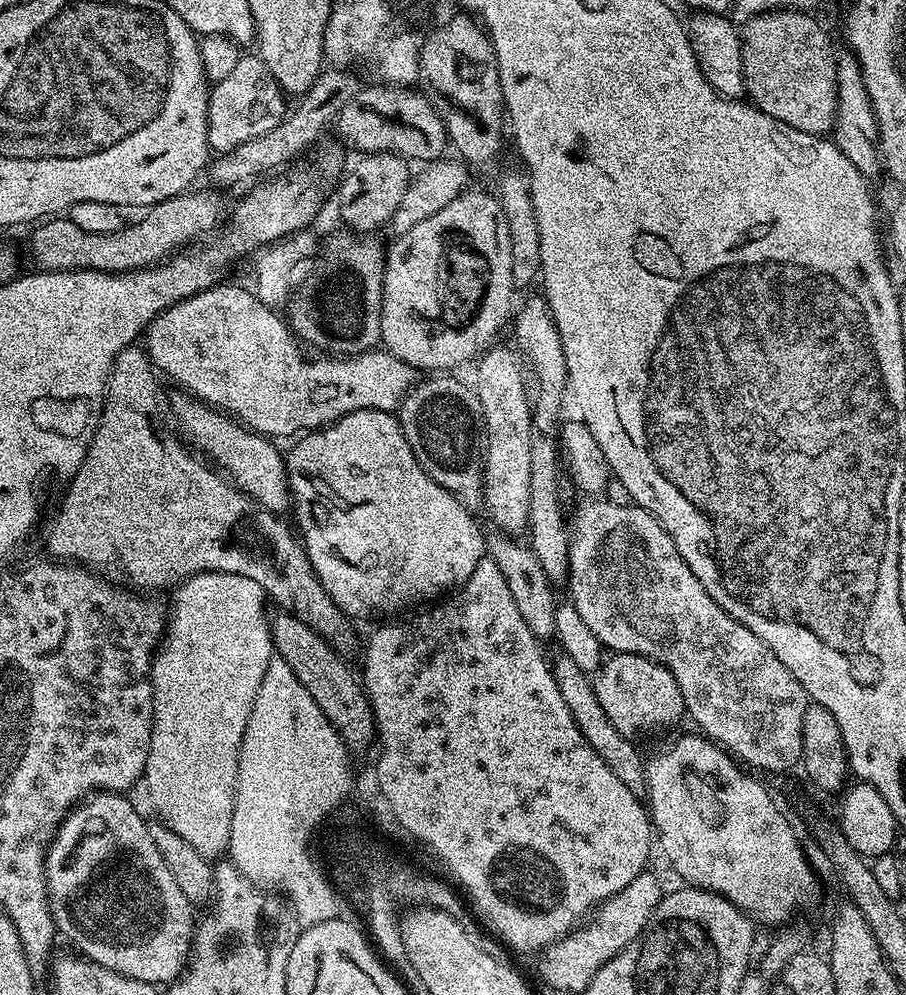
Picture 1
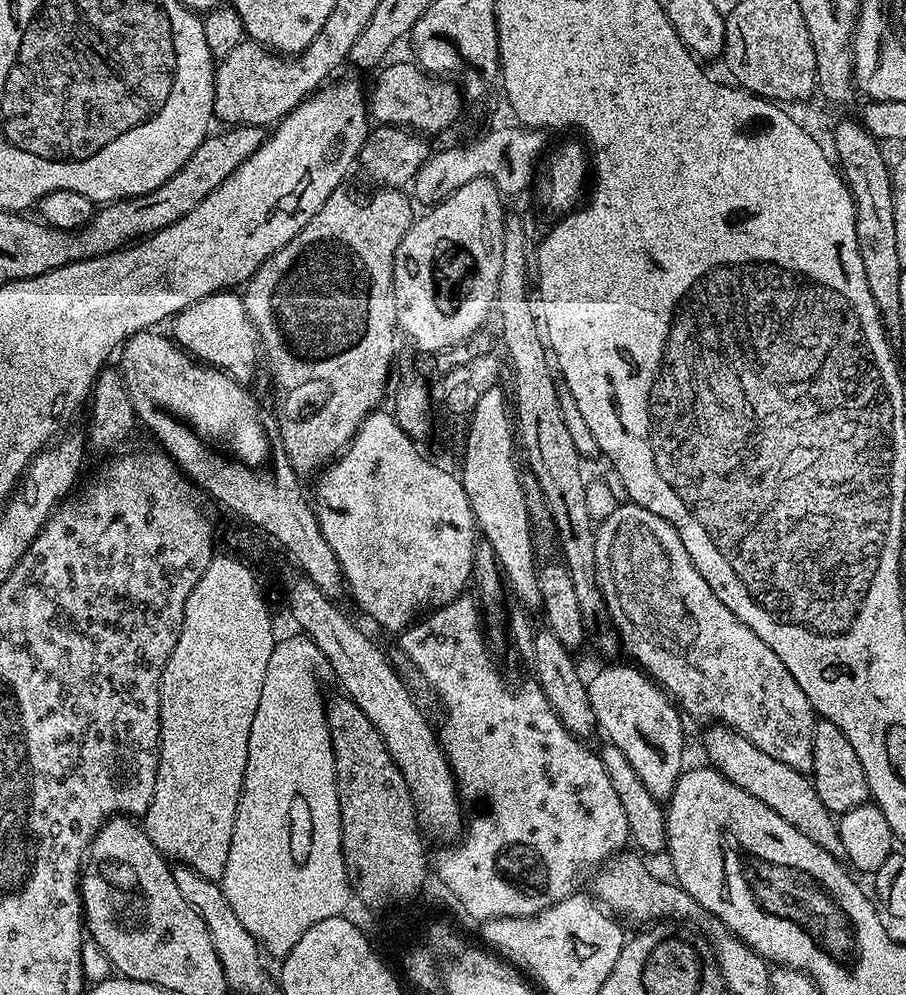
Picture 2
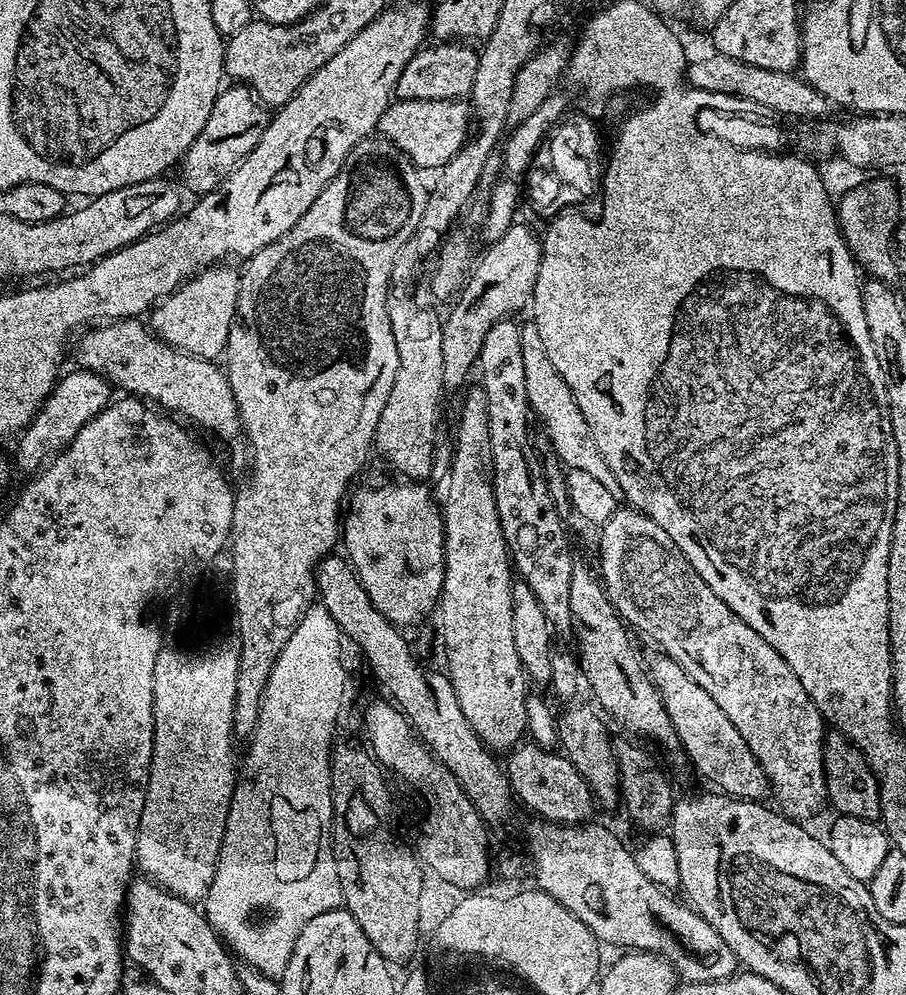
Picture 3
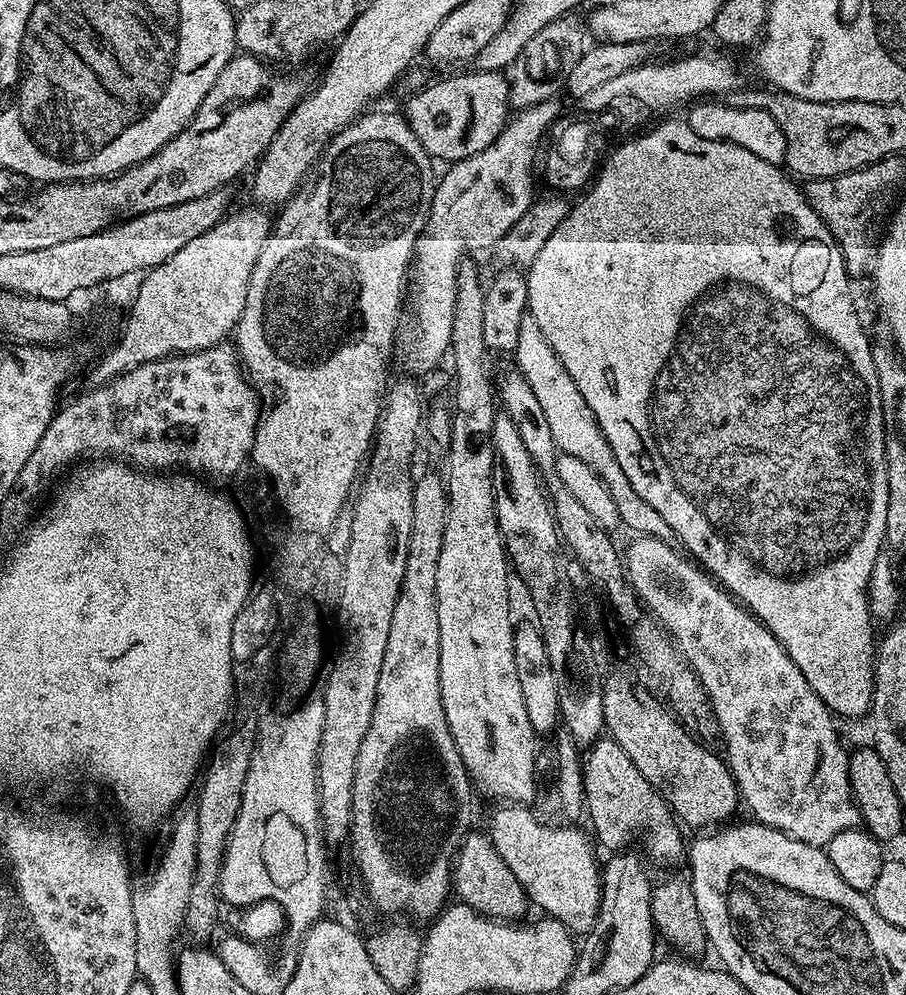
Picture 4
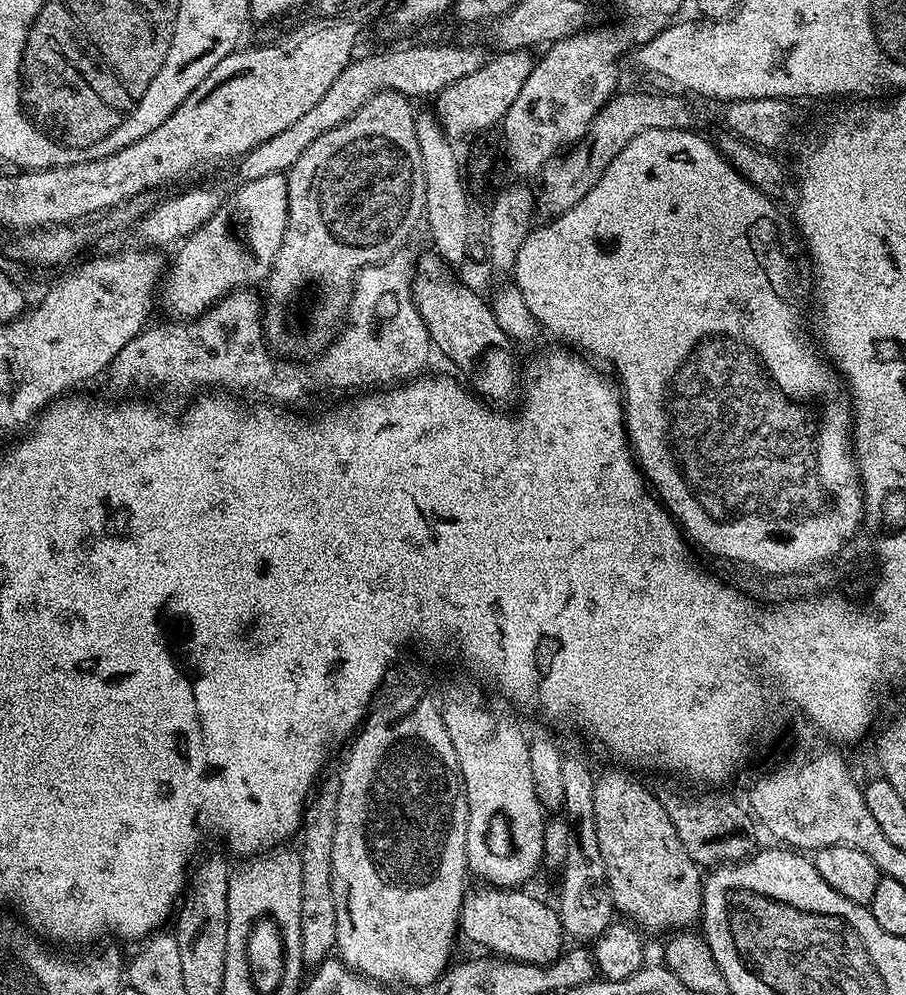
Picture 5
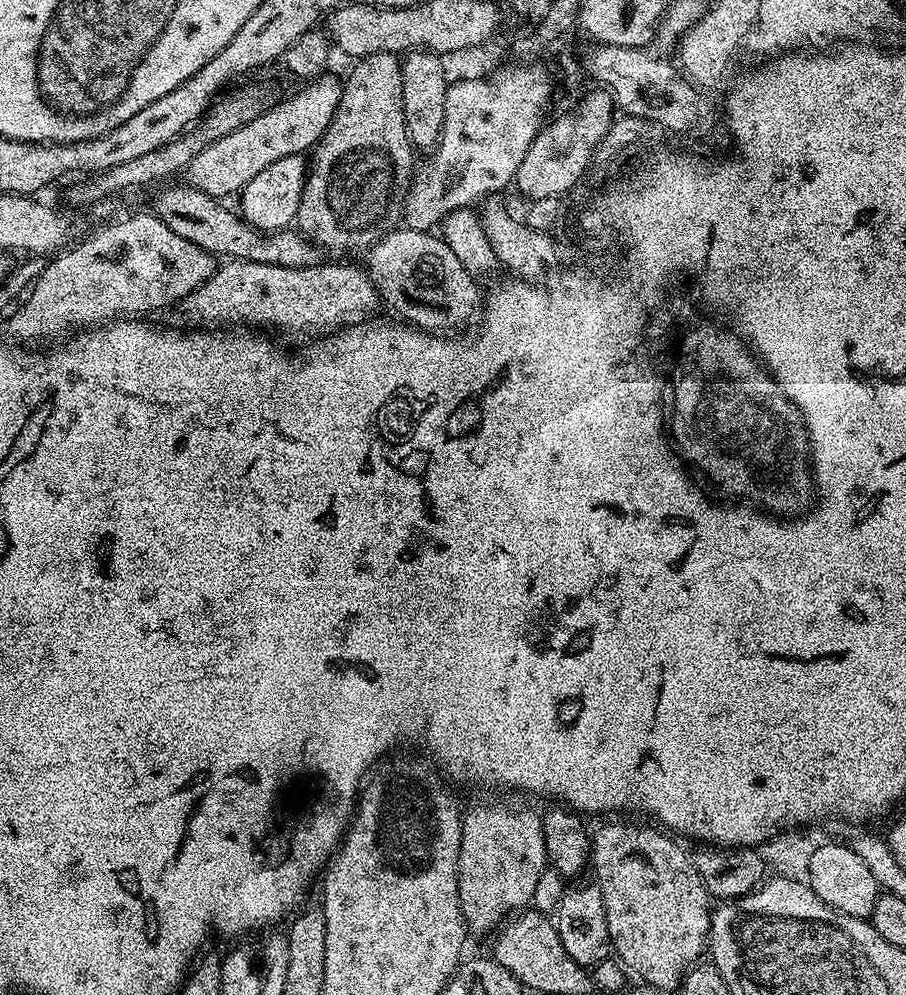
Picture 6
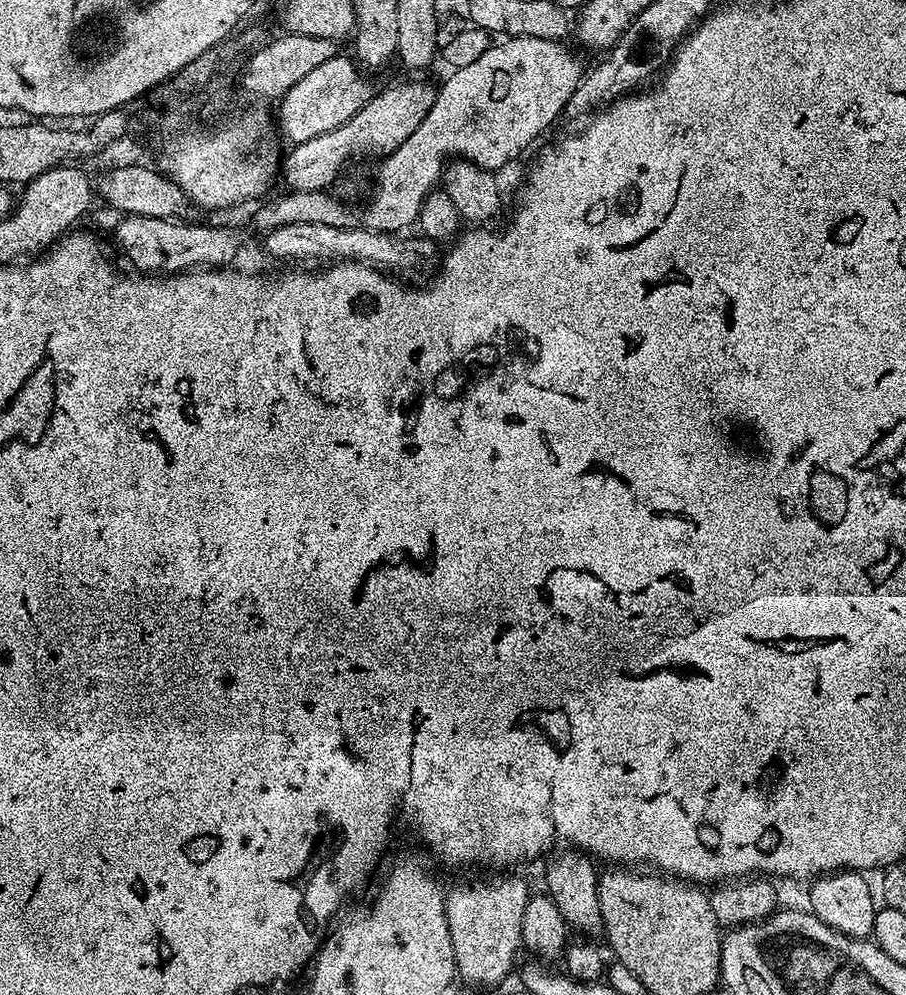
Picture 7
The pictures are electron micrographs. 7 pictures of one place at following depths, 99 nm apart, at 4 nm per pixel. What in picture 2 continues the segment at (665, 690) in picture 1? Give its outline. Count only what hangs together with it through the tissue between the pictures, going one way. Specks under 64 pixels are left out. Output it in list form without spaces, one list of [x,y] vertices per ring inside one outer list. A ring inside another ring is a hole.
[[[614,664],[598,671],[587,681],[587,697],[599,732],[626,755],[638,778],[642,778],[642,786],[650,790],[653,798],[666,802],[674,794],[674,786],[686,768],[682,762],[684,730],[681,713],[671,697],[647,673],[629,665]]]

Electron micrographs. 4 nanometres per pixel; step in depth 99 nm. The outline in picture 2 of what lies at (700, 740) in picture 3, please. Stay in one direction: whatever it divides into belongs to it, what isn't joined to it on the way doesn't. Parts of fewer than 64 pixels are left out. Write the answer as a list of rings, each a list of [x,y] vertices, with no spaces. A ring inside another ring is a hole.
[[[728,725],[711,726],[702,740],[708,758],[707,763],[730,782],[734,782],[734,786],[746,790],[746,794],[754,794],[758,802],[766,802],[766,806],[770,806],[774,814],[786,818],[786,822],[790,822],[790,826],[806,834],[810,842],[818,842],[822,850],[826,850],[831,856],[839,857],[842,853],[840,829],[833,813],[828,812],[826,806],[822,806],[822,798],[818,798],[811,779],[805,773],[786,766],[786,762],[778,762],[777,759],[758,750],[744,735]]]

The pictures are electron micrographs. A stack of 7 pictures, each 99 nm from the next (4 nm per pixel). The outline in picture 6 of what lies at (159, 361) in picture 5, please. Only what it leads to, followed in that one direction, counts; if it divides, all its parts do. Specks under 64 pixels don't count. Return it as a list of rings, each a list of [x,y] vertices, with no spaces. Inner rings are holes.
[[[228,258],[201,288],[184,297],[182,309],[192,326],[304,324],[308,332],[331,334],[345,326],[361,323],[372,308],[372,296],[374,300],[367,271],[352,264],[321,262],[308,268],[287,268]]]

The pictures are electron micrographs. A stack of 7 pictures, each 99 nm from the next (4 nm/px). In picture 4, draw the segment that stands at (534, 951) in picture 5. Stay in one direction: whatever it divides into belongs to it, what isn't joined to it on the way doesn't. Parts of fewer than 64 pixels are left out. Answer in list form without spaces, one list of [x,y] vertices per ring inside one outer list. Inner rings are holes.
[[[469,831],[460,843],[460,851],[456,853],[456,859],[452,866],[452,882],[454,892],[458,895],[459,903],[468,904],[484,916],[490,916],[494,920],[516,922],[521,919],[527,908],[530,908],[528,896],[522,890],[518,878],[510,874],[510,866],[502,862],[498,850],[492,845],[491,836],[483,831]]]

